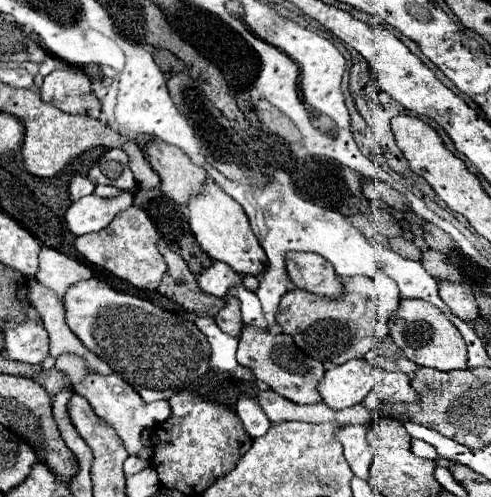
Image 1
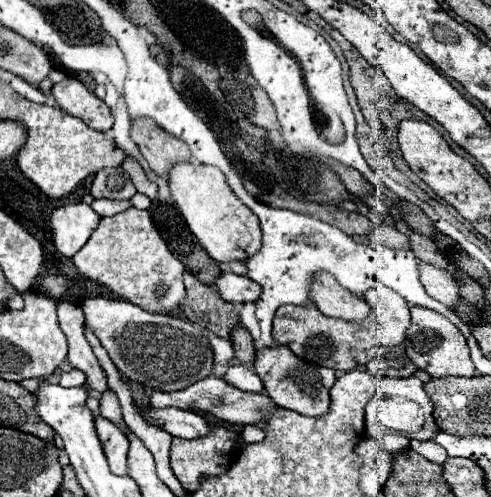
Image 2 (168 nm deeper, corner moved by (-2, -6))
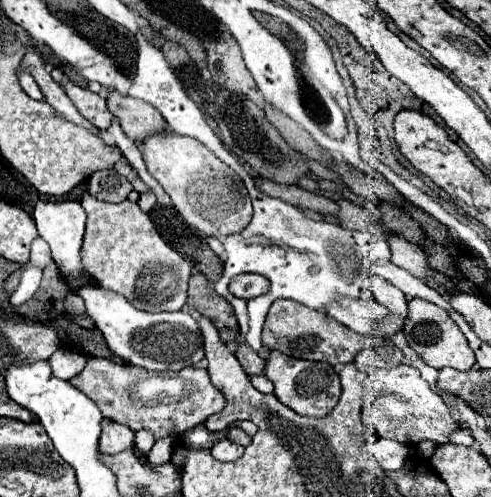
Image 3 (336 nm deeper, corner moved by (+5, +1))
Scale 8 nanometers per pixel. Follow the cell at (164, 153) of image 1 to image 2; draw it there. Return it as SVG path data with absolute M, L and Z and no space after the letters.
M148 118L132 120L130 136L138 144L150 168L160 178L168 176L168 168L174 162L190 160L190 148L180 138L162 130L154 120L148 120Z

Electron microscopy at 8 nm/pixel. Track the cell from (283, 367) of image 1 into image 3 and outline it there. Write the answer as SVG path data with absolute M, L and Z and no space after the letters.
M271 351L267 361L265 361L265 377L273 381L275 387L275 397L291 407L299 415L311 415L311 417L323 417L327 415L335 405L341 395L341 385L339 385L339 375L329 363L319 363L319 361L305 361L305 359L295 359L279 351Z

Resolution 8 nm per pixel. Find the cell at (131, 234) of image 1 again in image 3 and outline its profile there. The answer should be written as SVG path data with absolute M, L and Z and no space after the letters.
M83 193L81 205L87 211L87 229L81 247L85 271L105 289L121 293L141 311L179 311L187 299L191 265L173 251L157 233L147 213L137 203L105 203Z

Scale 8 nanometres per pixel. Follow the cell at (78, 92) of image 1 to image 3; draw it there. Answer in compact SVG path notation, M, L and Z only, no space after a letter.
M71 81L63 83L63 89L65 89L67 97L73 101L73 105L77 107L77 111L87 121L91 121L97 129L107 129L111 125L113 113L107 109L107 101L103 97L99 97L97 93L89 91L85 87L79 87Z

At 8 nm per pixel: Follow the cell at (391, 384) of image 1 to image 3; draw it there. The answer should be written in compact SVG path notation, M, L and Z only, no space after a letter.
M399 365L395 369L365 369L365 407L363 423L373 427L383 439L393 439L405 445L417 445L431 439L435 443L447 443L447 435L457 429L455 419L449 415L445 401L431 391L429 383L419 375L419 369Z

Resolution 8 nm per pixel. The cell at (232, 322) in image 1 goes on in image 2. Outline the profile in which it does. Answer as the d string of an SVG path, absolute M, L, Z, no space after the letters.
M234 328L232 330L232 346L236 352L236 358L242 364L252 364L254 356L256 356L256 348L254 348L254 340L250 336L250 332L246 328Z

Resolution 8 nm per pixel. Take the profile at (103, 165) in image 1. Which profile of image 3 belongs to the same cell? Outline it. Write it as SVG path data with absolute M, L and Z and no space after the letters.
M103 169L103 171L93 173L93 177L89 179L89 189L87 191L101 201L121 203L121 201L127 199L127 195L133 191L133 187L115 169Z

